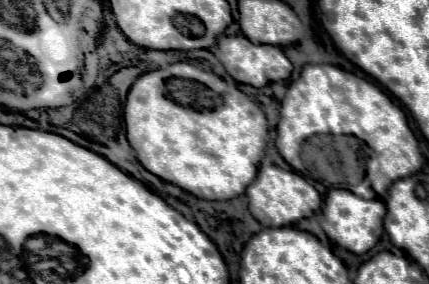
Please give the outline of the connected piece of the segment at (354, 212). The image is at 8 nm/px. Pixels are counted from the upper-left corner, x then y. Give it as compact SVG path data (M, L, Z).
M331 189L324 197L321 215L321 227L327 237L345 247L351 253L367 253L379 241L383 233L383 217L387 209L385 203L379 199L361 199L347 189Z

